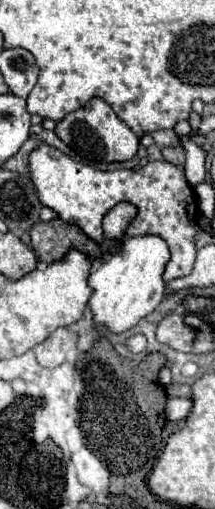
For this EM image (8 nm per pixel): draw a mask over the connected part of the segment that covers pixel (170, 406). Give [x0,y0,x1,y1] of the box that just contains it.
[165,397,193,421]

